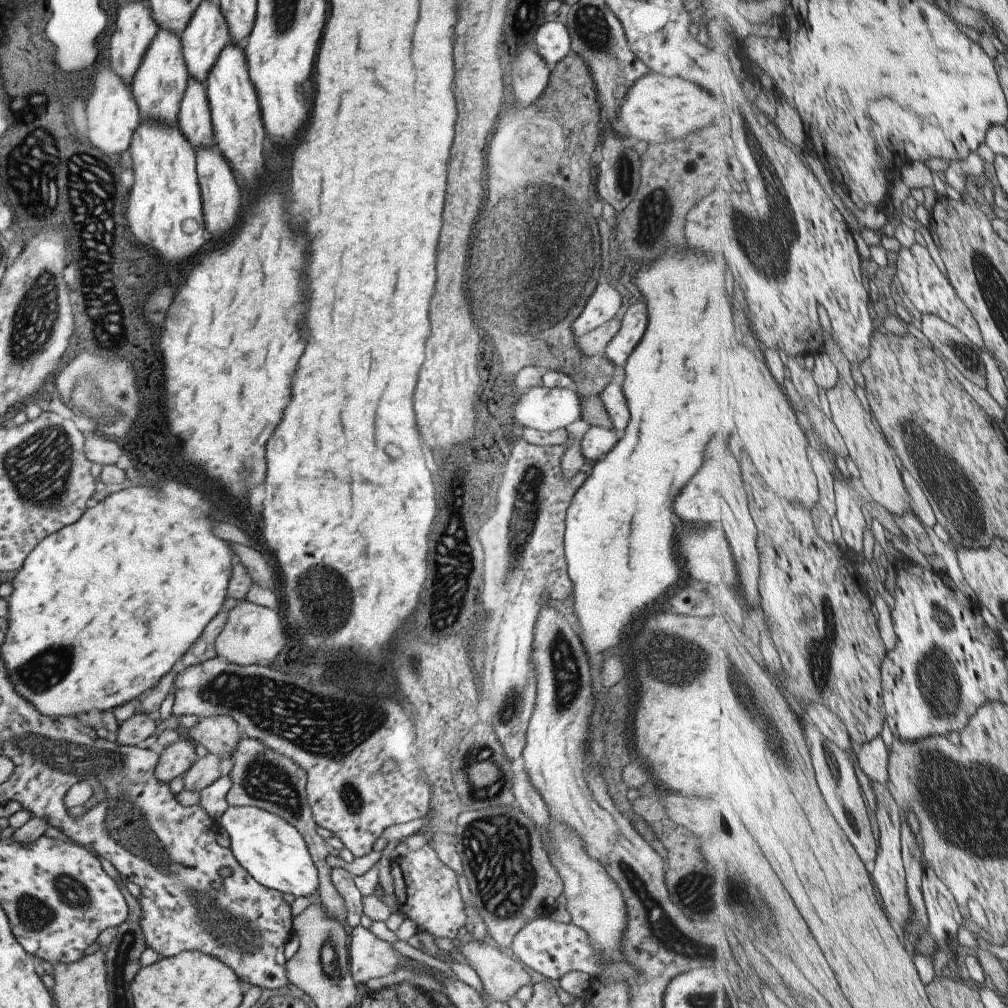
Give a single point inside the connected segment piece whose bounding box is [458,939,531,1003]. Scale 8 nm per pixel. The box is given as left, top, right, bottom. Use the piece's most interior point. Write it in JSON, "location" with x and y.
{"location":[502,975]}

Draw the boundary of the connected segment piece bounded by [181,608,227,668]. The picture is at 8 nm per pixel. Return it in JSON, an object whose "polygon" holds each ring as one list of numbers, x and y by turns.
{"polygon":[[222,608,214,619,206,626,202,635,192,644,192,647,183,655,181,662,185,668,201,664,206,660,217,657,215,641,218,634,225,628,227,612]]}

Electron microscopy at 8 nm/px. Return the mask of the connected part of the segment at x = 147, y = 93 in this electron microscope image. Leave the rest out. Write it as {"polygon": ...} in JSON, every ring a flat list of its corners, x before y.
{"polygon":[[158,27,158,33,146,49,131,83,131,90,141,114,140,122,146,119,169,124,178,122,179,107,188,78,181,38,170,30]]}

